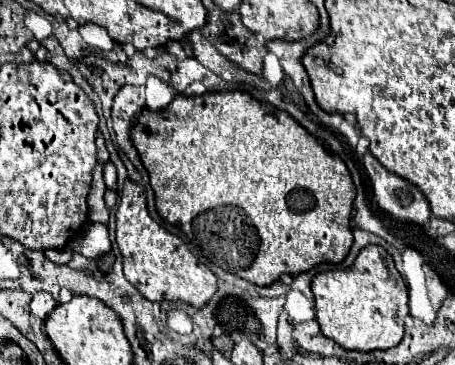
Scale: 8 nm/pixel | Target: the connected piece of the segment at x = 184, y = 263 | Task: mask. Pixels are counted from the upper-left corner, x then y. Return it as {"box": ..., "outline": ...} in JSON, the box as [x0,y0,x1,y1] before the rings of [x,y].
{"box":[115,179,219,307],"outline":[[[131,179],[125,181],[121,201],[115,213],[117,245],[123,255],[123,275],[147,297],[155,301],[183,301],[193,307],[203,307],[217,291],[219,279],[203,265],[189,247],[163,225],[151,219],[145,205],[145,189]]]}

